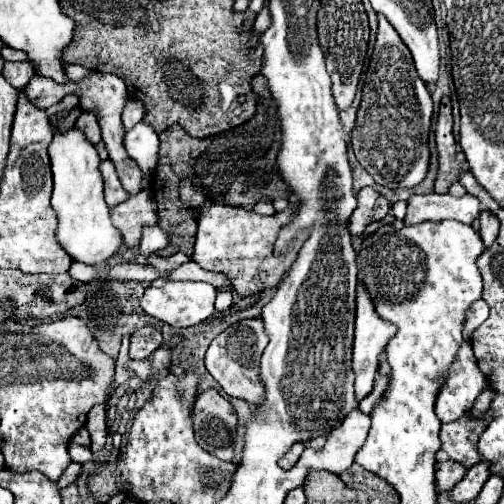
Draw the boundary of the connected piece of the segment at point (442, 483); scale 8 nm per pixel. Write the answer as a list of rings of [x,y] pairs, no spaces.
[[[444,461],[444,463],[436,463],[436,489],[438,493],[442,491],[450,491],[454,487],[454,483],[458,483],[466,473],[466,467],[462,467],[460,463],[454,461]]]

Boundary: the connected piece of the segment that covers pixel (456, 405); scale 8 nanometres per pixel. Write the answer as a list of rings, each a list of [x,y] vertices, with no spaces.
[[[464,343],[458,351],[454,367],[450,369],[448,381],[436,399],[436,415],[442,423],[454,421],[468,413],[478,395],[488,387],[482,371],[478,369],[476,357],[470,343]]]

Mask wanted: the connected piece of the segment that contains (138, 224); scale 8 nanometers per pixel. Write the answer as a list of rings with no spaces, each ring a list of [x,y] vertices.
[[[140,191],[138,195],[130,195],[126,201],[112,207],[110,213],[112,213],[112,223],[120,229],[126,247],[136,247],[140,243],[140,231],[142,231],[144,223],[156,223],[158,221],[156,203],[154,203],[154,197],[150,197],[150,191]]]

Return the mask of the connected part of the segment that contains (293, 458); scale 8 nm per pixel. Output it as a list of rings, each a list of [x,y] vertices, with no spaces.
[[[296,443],[296,445],[292,447],[292,451],[288,451],[288,453],[278,461],[280,467],[282,467],[282,469],[292,469],[292,467],[296,465],[296,461],[298,461],[302,449],[304,449],[304,445],[302,445],[302,443]]]

